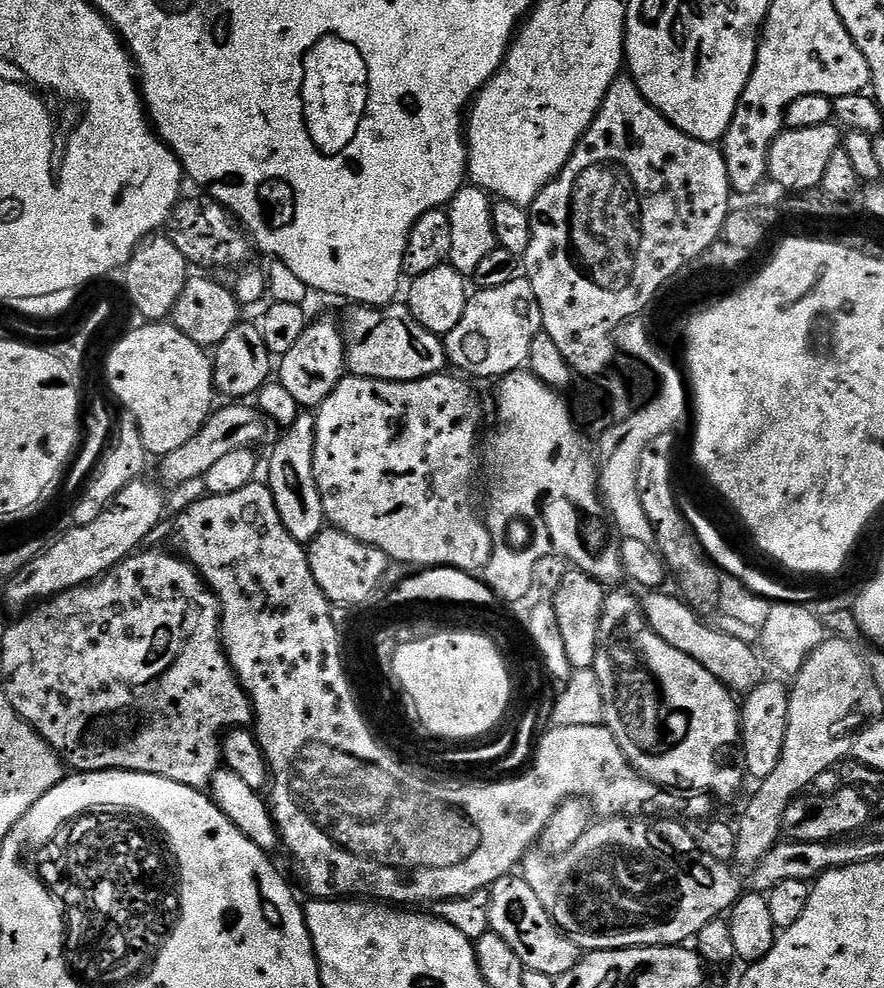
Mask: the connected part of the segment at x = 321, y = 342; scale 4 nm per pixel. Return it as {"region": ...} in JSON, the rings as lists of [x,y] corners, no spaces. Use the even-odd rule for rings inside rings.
{"region":[[[328,320],[309,323],[302,338],[298,338],[296,345],[278,360],[278,383],[290,390],[294,402],[298,402],[304,410],[320,405],[340,385],[345,375],[344,337],[341,329],[337,325],[335,328]]]}

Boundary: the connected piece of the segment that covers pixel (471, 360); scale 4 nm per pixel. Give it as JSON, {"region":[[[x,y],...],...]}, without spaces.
{"region":[[[527,278],[494,286],[494,290],[476,290],[468,297],[462,322],[443,337],[444,354],[457,373],[468,376],[496,376],[503,378],[521,371],[528,363],[530,342],[541,335],[544,323],[534,290]]]}

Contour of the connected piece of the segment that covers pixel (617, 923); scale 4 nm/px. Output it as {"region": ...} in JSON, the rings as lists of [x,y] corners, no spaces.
{"region":[[[604,818],[593,823],[561,856],[527,857],[528,885],[546,906],[556,927],[588,952],[609,952],[614,948],[657,948],[680,946],[691,941],[706,925],[723,917],[738,899],[736,876],[729,865],[693,851],[687,827],[676,820]]]}

